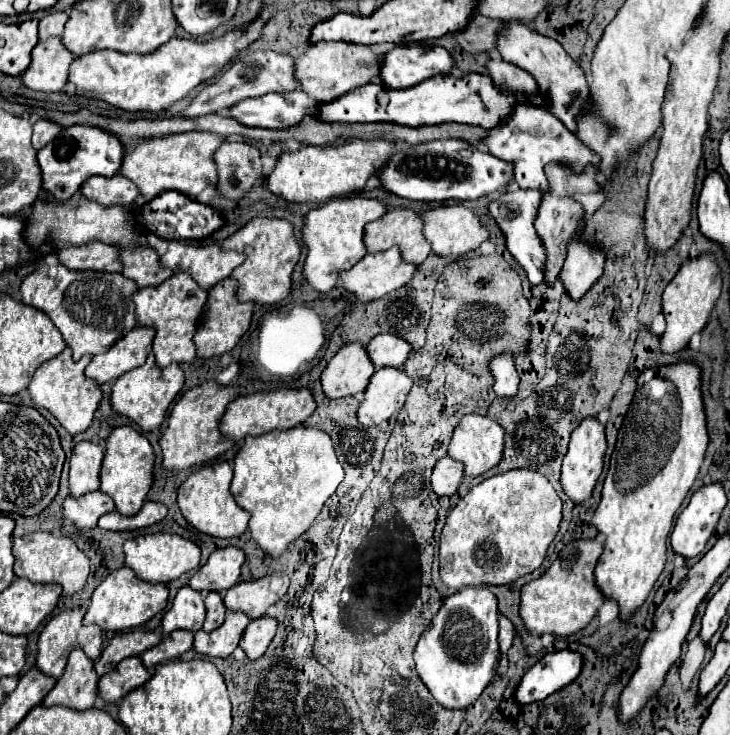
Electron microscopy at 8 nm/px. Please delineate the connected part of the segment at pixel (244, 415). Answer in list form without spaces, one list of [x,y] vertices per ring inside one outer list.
[[[279,389],[279,391],[269,391],[269,393],[253,393],[253,395],[241,395],[233,399],[221,421],[219,421],[219,431],[227,435],[233,443],[241,443],[245,437],[253,435],[263,435],[273,429],[291,429],[295,425],[301,425],[315,409],[315,401],[311,391],[307,389]]]

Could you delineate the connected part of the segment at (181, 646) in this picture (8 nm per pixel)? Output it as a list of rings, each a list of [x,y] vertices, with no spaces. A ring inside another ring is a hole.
[[[181,629],[165,635],[159,645],[151,647],[149,651],[145,651],[141,655],[143,665],[147,669],[153,669],[159,663],[165,663],[169,659],[179,657],[181,653],[185,653],[185,651],[189,651],[193,647],[193,641],[191,639],[193,639],[193,633],[191,631],[181,631]]]

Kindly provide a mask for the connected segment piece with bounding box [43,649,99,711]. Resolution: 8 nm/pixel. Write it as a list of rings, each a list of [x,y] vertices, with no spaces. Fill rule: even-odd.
[[[75,649],[69,655],[65,673],[43,699],[43,705],[63,705],[77,711],[91,709],[97,699],[97,679],[99,677],[93,671],[93,661],[81,649]]]

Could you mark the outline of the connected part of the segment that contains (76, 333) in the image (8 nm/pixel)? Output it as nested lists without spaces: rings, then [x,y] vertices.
[[[41,265],[41,269],[27,275],[21,283],[23,303],[49,315],[49,319],[61,331],[65,343],[71,347],[73,361],[81,359],[87,353],[99,355],[109,351],[123,335],[135,329],[135,305],[131,301],[131,295],[135,291],[137,285],[131,279],[125,279],[121,273],[69,271],[63,265],[57,267],[55,277],[49,275],[47,265]]]

